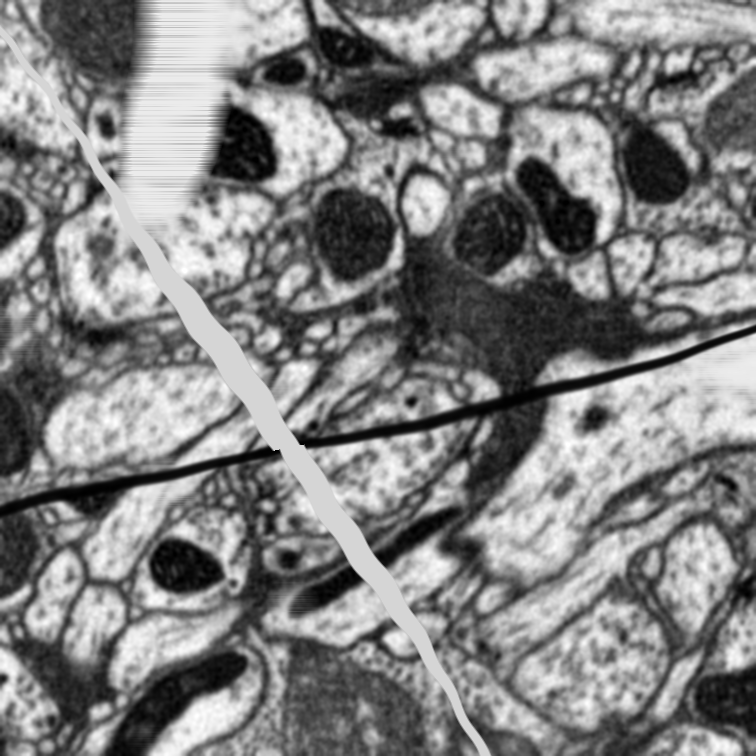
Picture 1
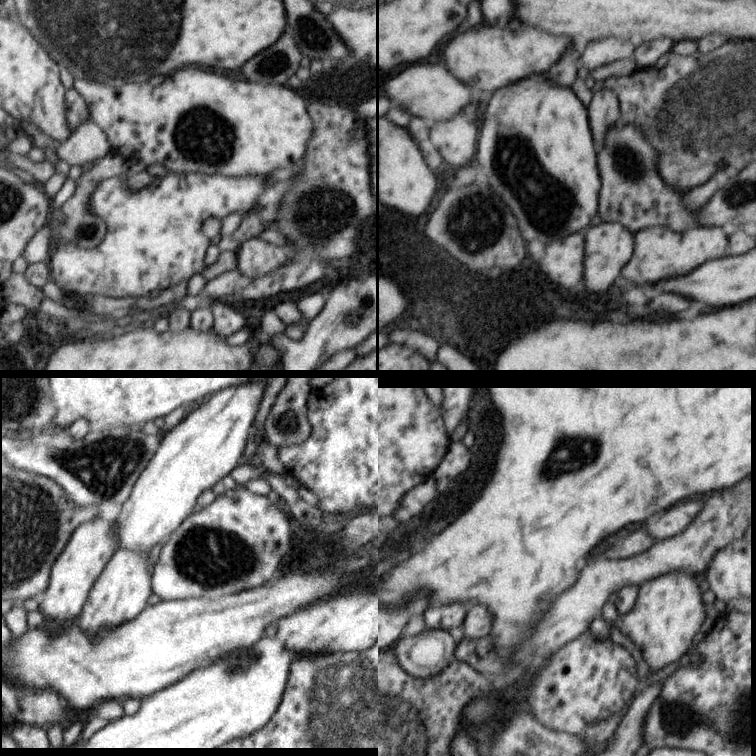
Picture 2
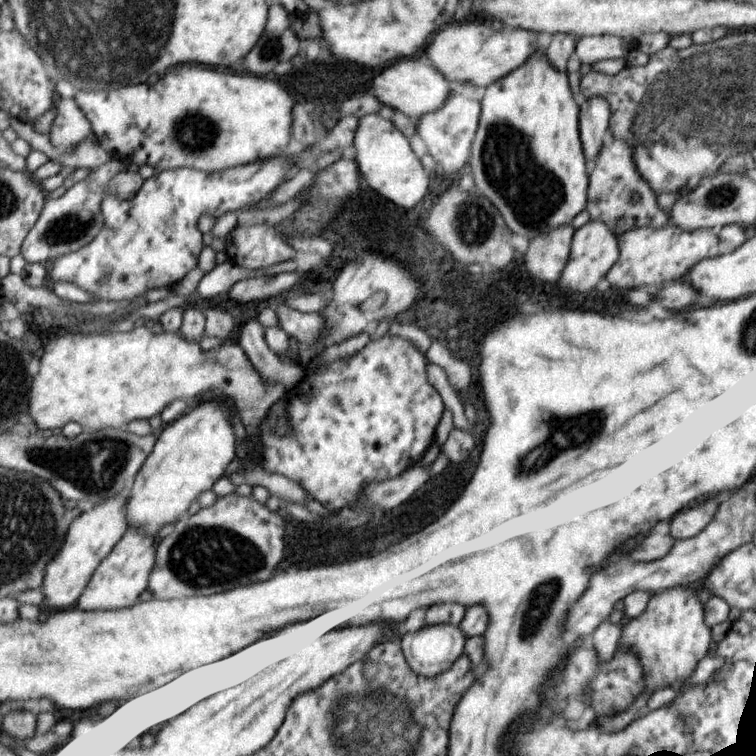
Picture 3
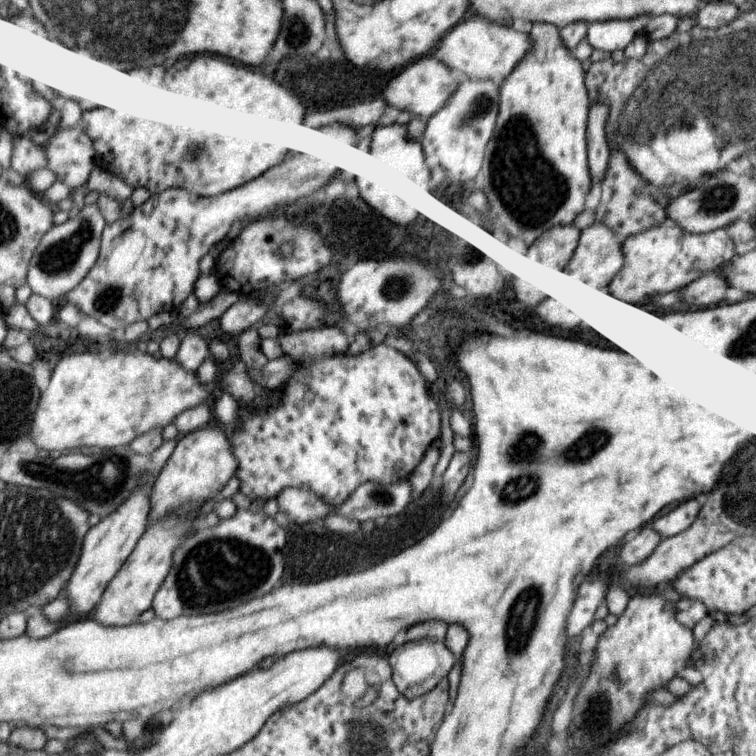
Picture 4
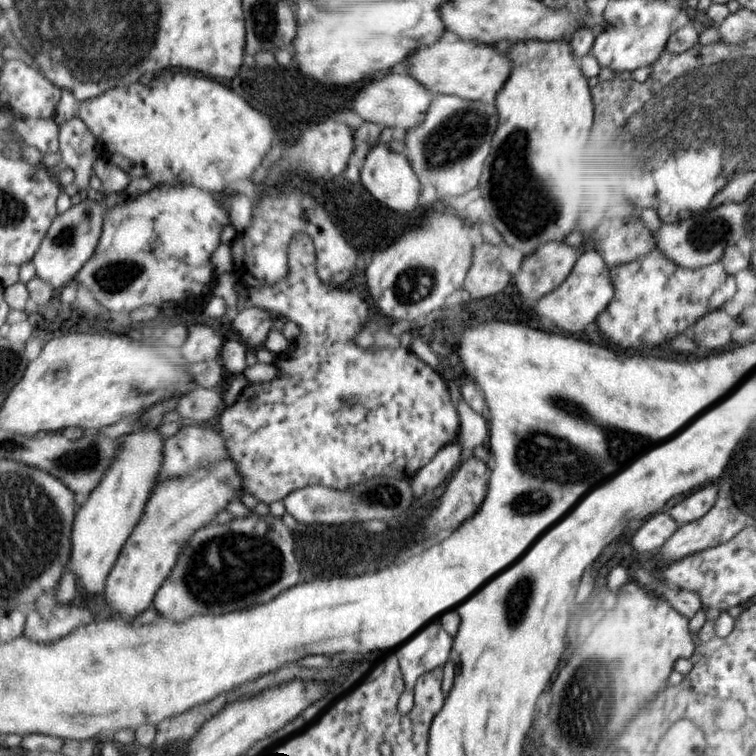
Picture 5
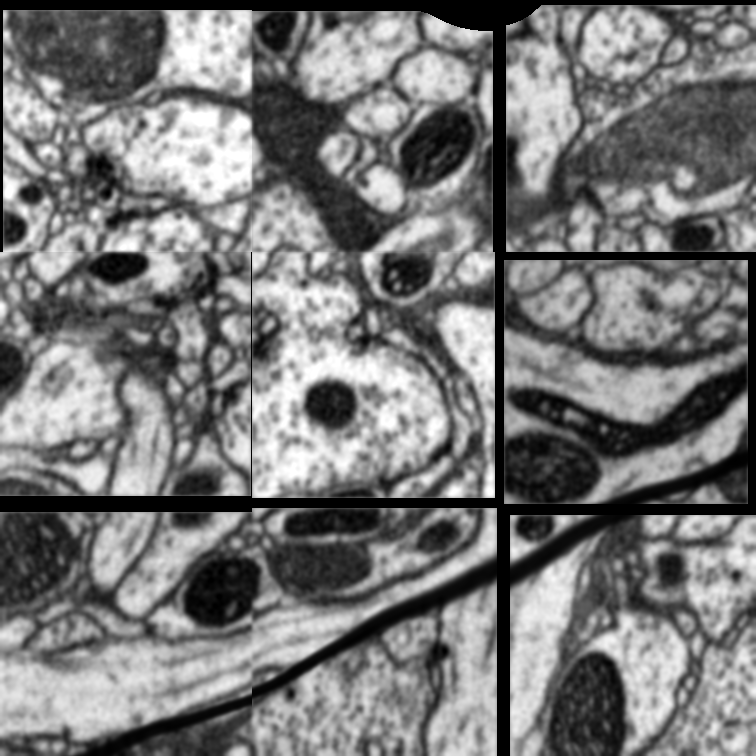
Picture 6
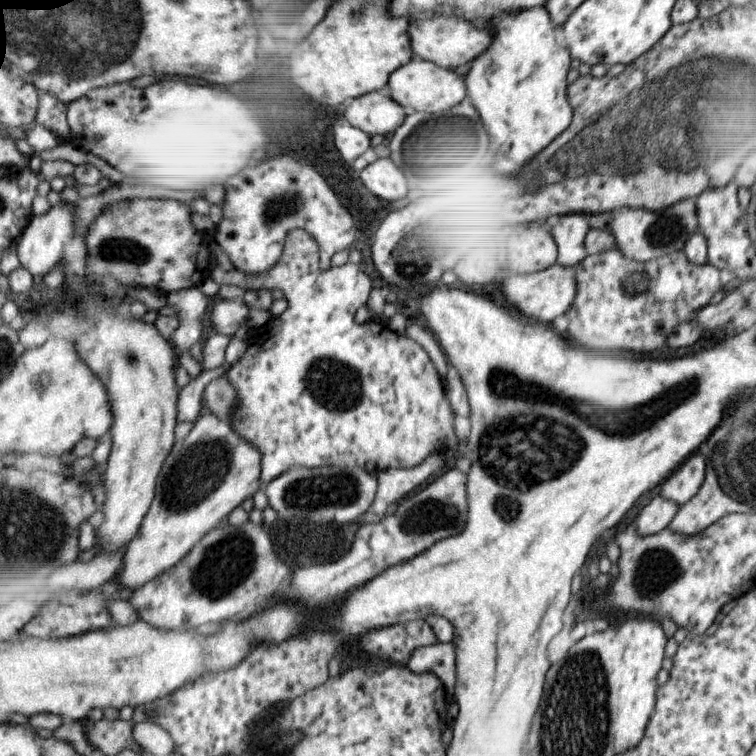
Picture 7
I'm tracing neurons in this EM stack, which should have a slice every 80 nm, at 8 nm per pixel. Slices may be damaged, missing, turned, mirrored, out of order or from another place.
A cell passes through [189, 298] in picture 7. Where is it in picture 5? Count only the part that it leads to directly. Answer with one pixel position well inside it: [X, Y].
[205, 345]

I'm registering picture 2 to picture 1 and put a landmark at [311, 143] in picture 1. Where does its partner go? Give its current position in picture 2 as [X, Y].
[285, 133]

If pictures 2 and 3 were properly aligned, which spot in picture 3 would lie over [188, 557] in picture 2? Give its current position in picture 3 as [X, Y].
[181, 557]

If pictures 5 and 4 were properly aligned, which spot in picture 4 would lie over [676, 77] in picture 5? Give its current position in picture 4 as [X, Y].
[659, 57]

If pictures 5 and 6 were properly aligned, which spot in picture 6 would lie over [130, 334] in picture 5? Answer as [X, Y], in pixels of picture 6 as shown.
[127, 333]

